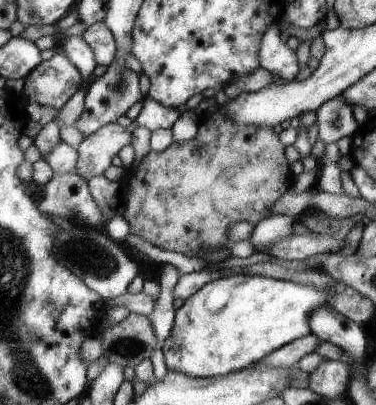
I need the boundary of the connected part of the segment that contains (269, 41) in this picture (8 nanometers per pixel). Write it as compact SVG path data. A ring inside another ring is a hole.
M273 24L264 33L259 49L260 66L285 81L301 77L297 56L283 41L279 24Z

